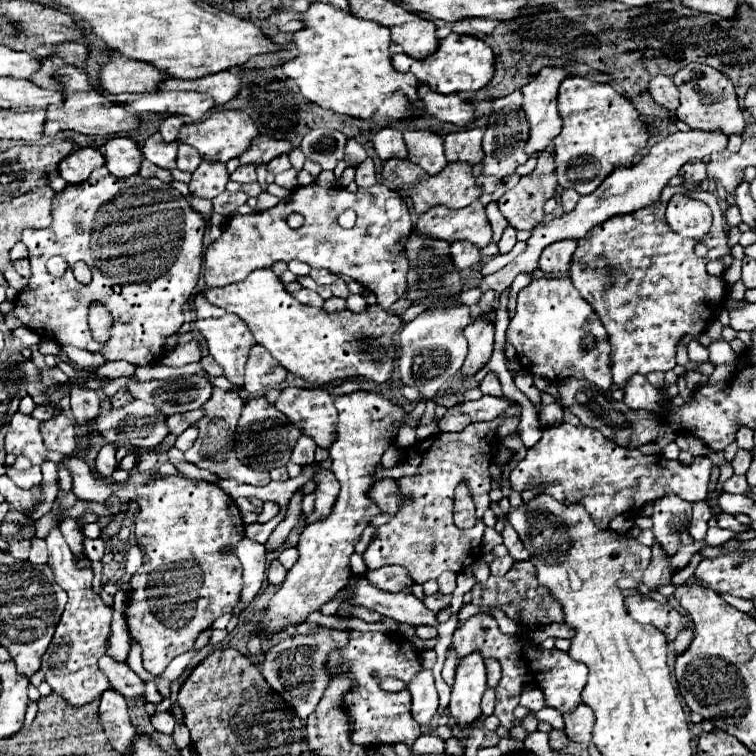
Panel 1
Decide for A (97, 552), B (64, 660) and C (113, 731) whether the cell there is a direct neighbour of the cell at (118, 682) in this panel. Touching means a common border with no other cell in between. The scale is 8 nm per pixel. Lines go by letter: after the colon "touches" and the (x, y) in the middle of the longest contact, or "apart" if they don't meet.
A: apart
B: touches (102, 669)
C: touches (118, 692)

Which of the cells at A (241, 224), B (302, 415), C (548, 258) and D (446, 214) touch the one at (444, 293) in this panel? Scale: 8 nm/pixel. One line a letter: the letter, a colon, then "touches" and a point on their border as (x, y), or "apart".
A: touches (408, 262)
B: apart
C: apart
D: touches (432, 236)

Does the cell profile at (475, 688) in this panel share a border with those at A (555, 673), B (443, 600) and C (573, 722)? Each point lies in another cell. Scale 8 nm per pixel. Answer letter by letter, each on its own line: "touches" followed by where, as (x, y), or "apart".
A: touches (471, 652)
B: apart
C: apart

